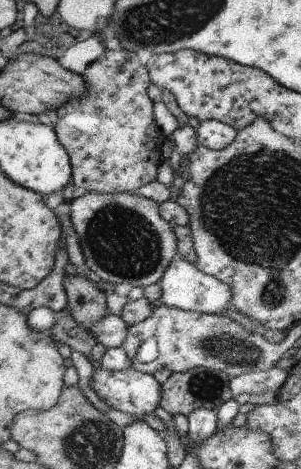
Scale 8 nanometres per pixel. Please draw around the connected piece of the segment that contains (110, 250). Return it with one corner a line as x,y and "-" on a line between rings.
86,193
82,197
76,197
70,201
70,223
76,231
80,251
84,255
84,267
90,269
100,281
106,281
110,285
114,283
126,283
130,287
144,289
150,283
158,283
164,269
174,261
176,257
176,237
172,231
172,225
164,221
158,215
158,205
150,199
128,195
128,193

